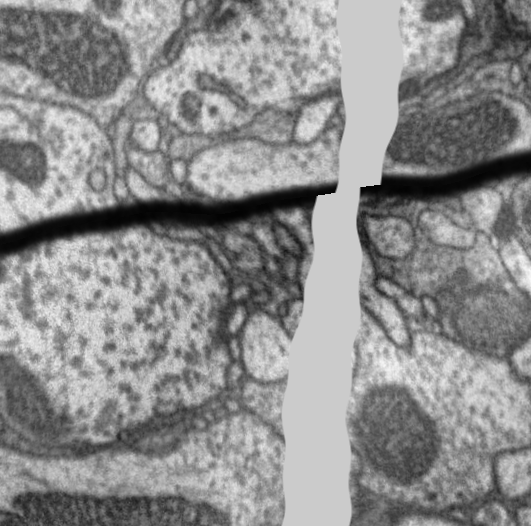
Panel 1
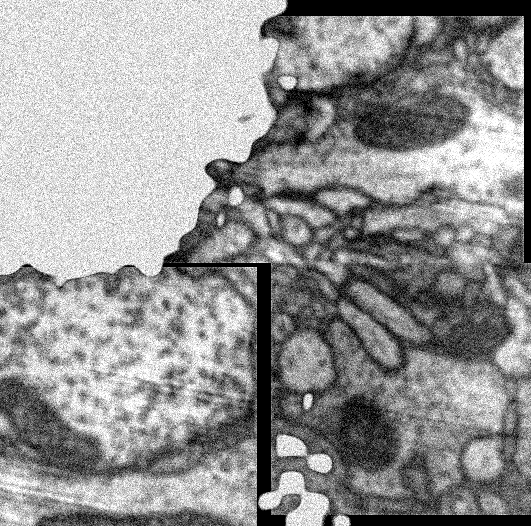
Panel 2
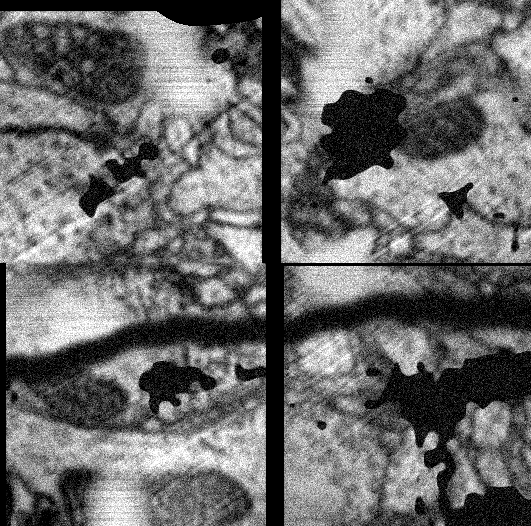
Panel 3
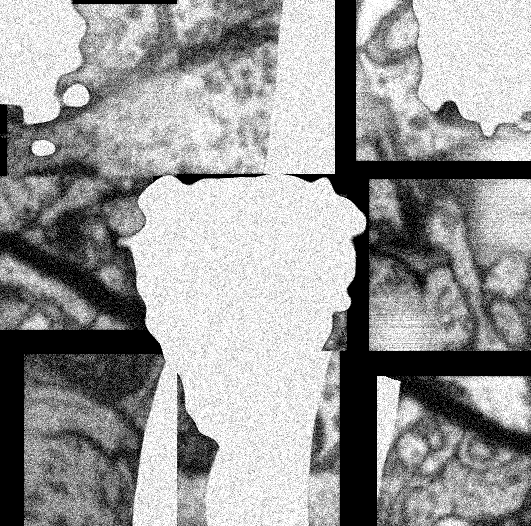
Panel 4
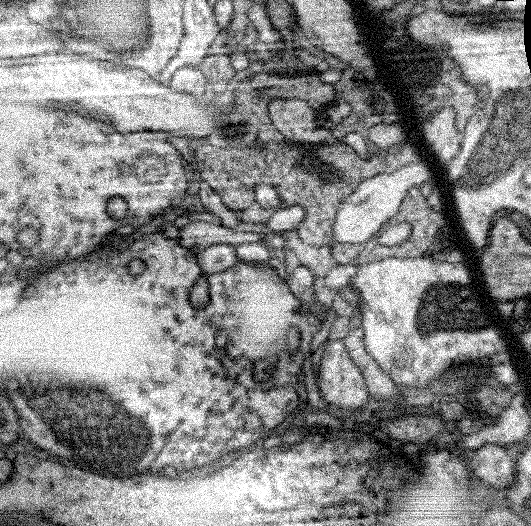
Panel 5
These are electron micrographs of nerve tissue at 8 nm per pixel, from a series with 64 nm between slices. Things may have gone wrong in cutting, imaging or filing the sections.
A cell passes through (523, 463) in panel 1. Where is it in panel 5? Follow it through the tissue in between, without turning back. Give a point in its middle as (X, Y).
(510, 428)

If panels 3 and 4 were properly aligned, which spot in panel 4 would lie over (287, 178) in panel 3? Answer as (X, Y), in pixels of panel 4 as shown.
(507, 499)

